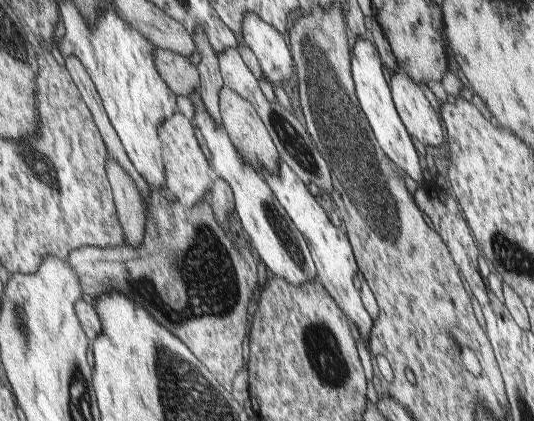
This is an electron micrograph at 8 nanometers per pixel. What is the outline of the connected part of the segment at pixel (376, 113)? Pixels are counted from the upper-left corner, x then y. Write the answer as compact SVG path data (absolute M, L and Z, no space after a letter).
M360 36L353 43L353 55L351 56L351 73L354 75L355 93L358 94L359 105L366 114L367 121L370 122L371 129L374 130L375 141L381 148L381 151L386 154L388 158L396 166L399 167L401 174L408 175L417 184L422 183L421 167L415 155L415 149L411 145L409 135L405 133L405 128L397 117L389 97L389 89L387 89L387 81L383 77L381 71L381 61L377 57L377 51L373 47L373 43L366 37Z

